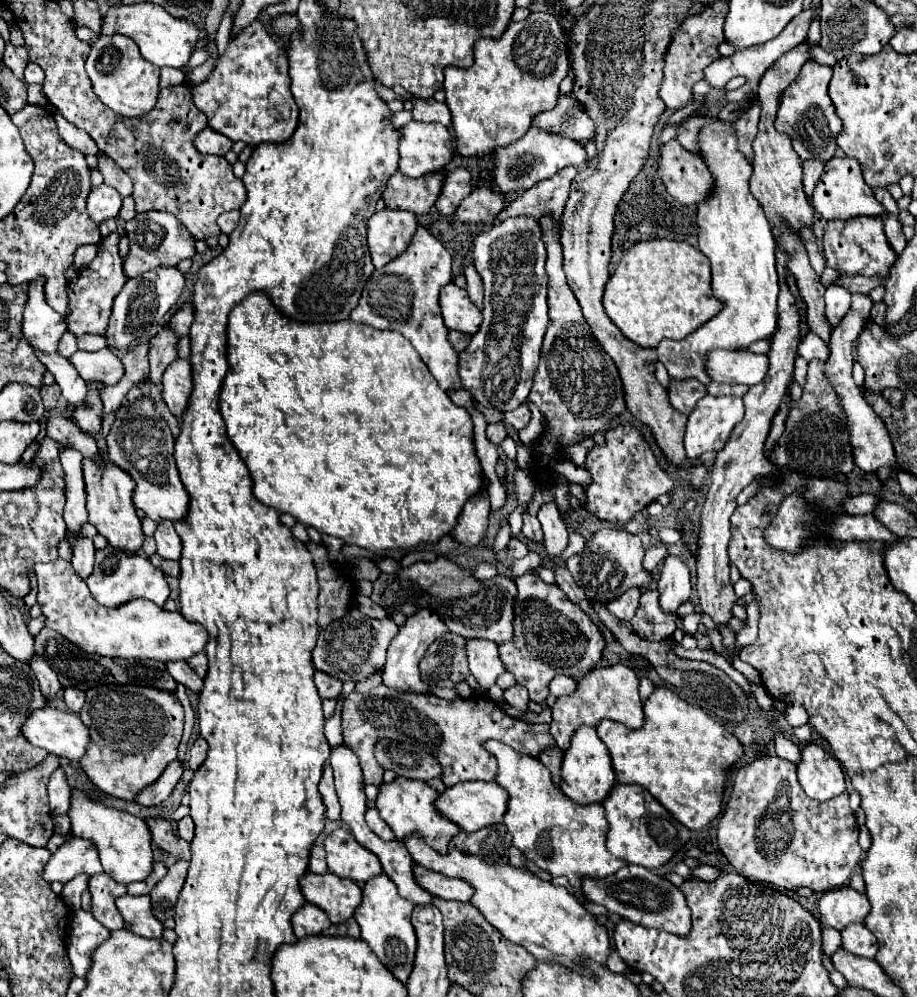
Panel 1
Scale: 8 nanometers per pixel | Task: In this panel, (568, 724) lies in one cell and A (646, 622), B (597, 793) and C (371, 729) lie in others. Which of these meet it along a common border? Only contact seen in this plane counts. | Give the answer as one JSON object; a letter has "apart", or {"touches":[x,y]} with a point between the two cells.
{"A":"apart","B":{"touches":[575,730]},"C":{"touches":[550,734]}}

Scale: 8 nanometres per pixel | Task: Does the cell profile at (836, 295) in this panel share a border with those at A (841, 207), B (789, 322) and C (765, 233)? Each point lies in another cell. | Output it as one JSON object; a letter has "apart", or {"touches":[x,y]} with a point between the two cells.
{"A":"apart","B":"apart","C":"apart"}

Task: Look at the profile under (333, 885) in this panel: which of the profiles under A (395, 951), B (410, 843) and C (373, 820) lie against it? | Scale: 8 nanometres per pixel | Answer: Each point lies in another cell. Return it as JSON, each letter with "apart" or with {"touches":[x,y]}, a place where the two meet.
{"A":{"touches":[358,904]},"B":"apart","C":"apart"}

